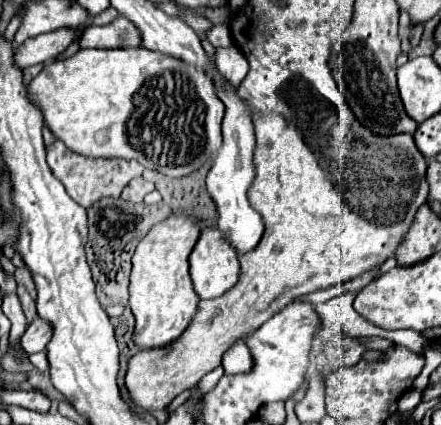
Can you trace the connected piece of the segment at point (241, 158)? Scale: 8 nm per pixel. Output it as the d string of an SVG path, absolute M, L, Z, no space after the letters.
M226 80L226 90L224 92L218 90L218 96L226 104L226 116L222 122L224 144L222 144L218 156L214 158L214 164L206 178L206 186L218 206L218 214L220 214L218 228L222 230L222 234L226 236L226 240L238 254L246 254L258 246L258 242L264 234L262 216L250 206L248 194L246 194L250 188L250 182L254 180L254 166L252 166L252 150L254 150L254 142L256 142L254 126L252 126L250 114L246 110L246 104L238 98L238 94L234 92L234 88L230 86L228 80Z

